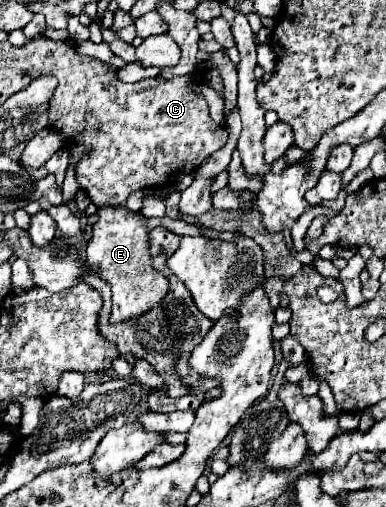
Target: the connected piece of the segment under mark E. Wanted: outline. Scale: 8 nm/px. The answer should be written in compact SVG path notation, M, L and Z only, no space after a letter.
M102 207L98 209L98 221L94 223L94 235L88 241L86 261L100 265L102 279L112 287L112 315L110 323L132 319L146 313L168 293L168 279L152 267L150 255L150 229L144 223L142 213L134 213L128 207Z

